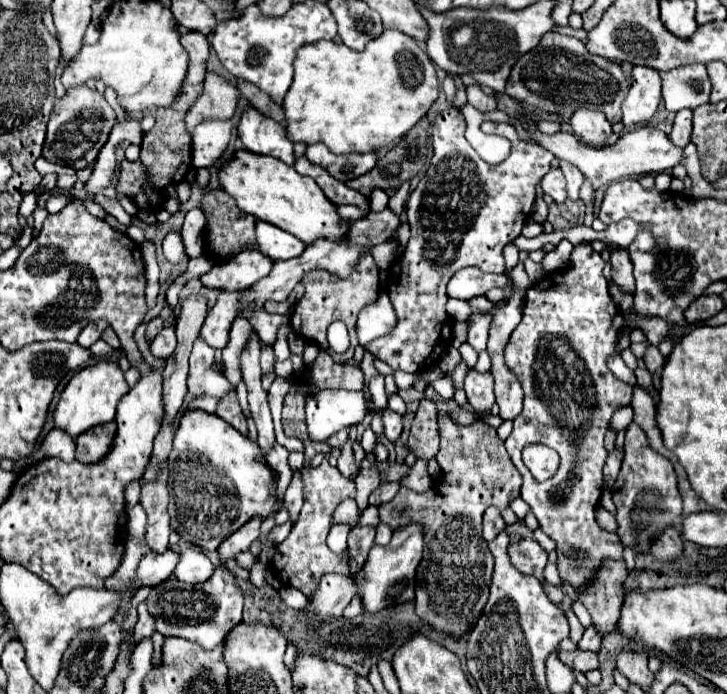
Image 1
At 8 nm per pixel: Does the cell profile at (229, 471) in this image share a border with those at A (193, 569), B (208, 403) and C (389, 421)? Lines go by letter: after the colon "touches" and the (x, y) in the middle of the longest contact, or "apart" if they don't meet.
A: touches (199, 547)
B: touches (199, 408)
C: apart

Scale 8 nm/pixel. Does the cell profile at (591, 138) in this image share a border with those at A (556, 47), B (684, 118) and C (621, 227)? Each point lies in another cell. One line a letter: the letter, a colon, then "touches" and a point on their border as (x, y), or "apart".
A: touches (591, 110)
B: apart
C: apart

